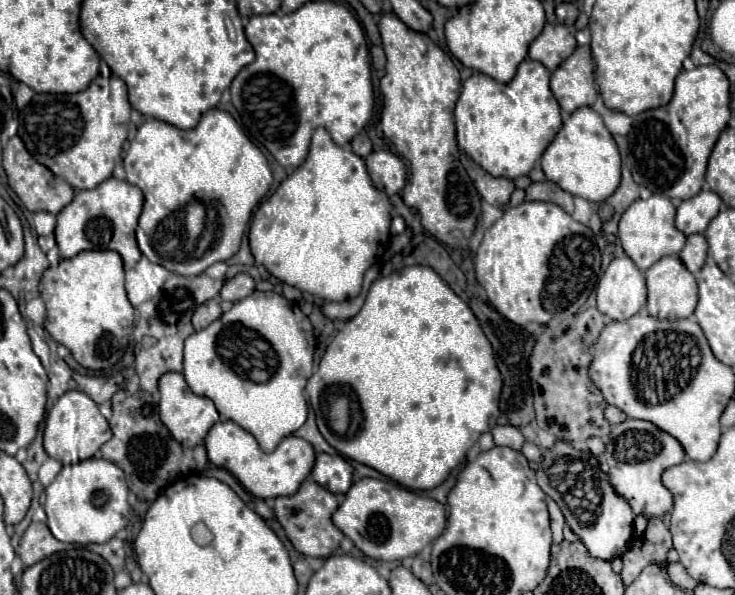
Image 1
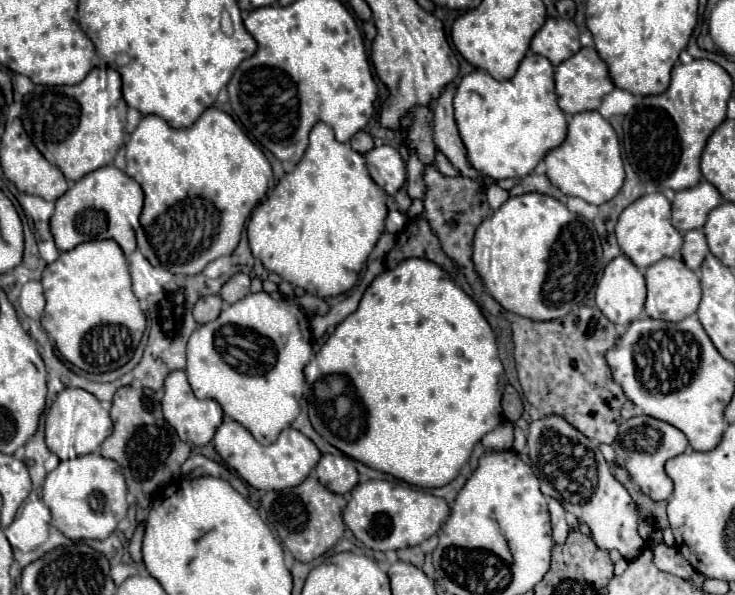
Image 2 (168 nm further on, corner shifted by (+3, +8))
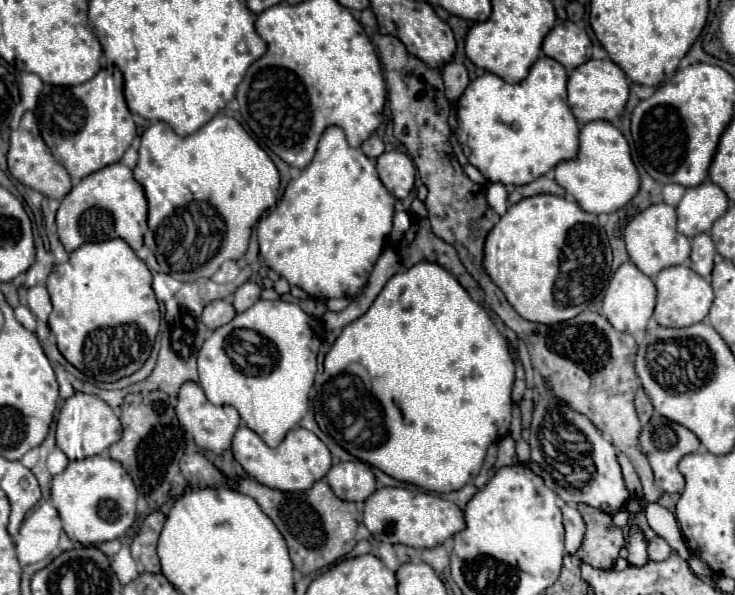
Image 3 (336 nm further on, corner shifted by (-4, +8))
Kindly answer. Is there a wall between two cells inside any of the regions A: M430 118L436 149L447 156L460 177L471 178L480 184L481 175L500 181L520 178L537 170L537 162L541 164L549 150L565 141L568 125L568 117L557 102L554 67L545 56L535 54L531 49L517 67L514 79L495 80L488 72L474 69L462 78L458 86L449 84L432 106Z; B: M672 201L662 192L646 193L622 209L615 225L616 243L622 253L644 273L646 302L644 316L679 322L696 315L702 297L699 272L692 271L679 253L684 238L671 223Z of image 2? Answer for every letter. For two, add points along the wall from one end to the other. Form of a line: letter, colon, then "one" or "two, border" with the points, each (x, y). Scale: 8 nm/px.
A: two, border (456, 86), (452, 100), (454, 122), (465, 148), (466, 158), (480, 175)
B: two, border (678, 254), (654, 261), (643, 272)

